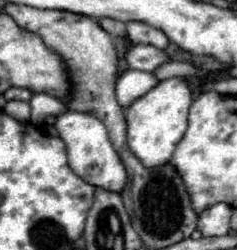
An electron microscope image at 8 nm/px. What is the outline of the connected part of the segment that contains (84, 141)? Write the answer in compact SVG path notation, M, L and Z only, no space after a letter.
M65 111L65 113L57 115L55 129L67 145L69 165L71 165L73 173L77 173L81 179L85 179L91 185L121 193L123 181L127 181L127 173L123 169L123 163L119 161L119 155L115 153L115 149L109 141L105 125L95 115L79 113L79 111Z

